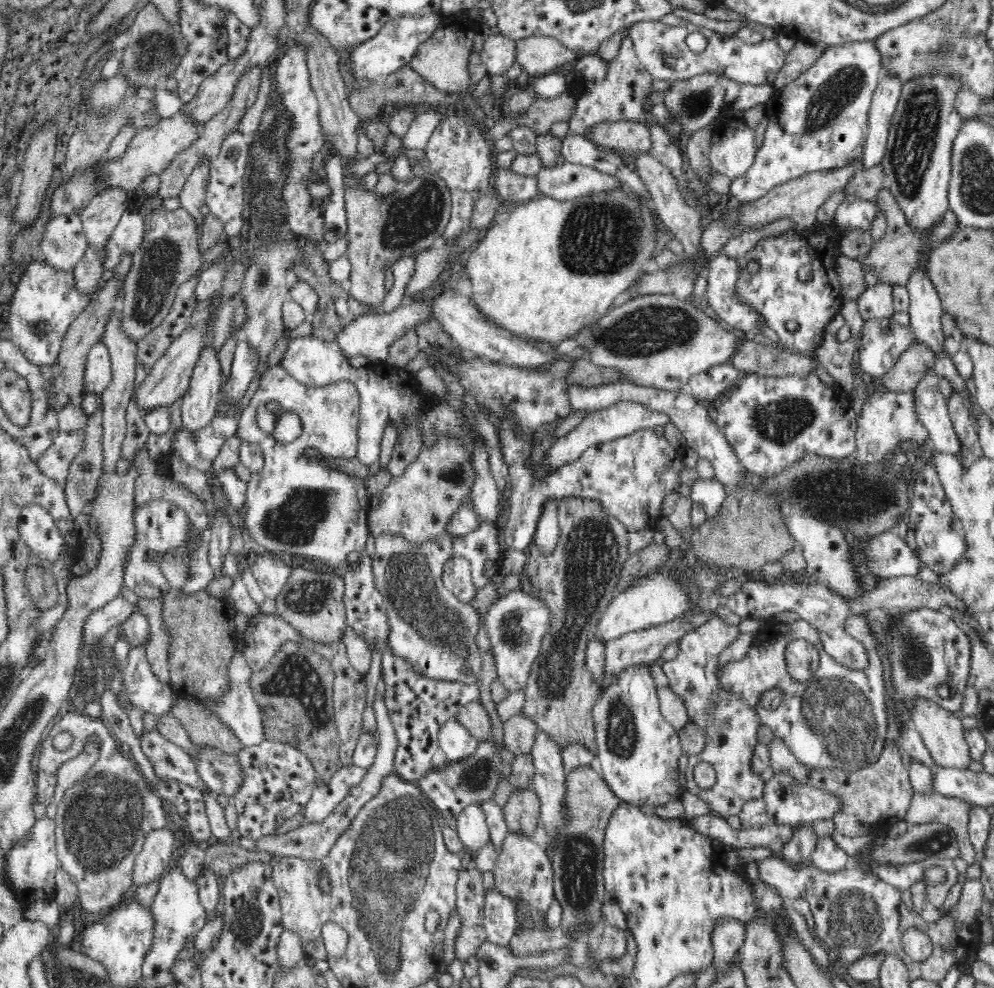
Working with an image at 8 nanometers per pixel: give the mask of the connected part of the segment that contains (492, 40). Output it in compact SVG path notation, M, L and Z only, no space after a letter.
M491 33L485 40L477 59L486 64L491 74L505 74L515 62L516 45L514 40L506 39L500 34Z

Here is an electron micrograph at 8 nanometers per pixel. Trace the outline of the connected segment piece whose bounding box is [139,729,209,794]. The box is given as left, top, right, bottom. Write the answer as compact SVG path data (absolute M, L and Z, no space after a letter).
M144 729L139 736L142 752L153 766L156 777L164 782L174 781L208 793L207 785L201 780L194 761L181 746L168 741L158 729Z

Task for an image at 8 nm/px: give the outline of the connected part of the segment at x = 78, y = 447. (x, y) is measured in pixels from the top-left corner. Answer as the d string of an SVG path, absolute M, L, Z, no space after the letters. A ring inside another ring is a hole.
M84 429L72 430L70 433L60 432L48 451L40 455L40 458L36 458L38 469L64 488L64 498L69 464L83 450L84 440Z

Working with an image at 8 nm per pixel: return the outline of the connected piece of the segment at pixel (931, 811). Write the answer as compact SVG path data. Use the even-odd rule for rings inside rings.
M915 793L904 820L909 825L940 824L952 828L957 834L960 857L968 865L973 865L978 858L975 857L973 845L969 841L970 810L972 804L964 800L936 793Z

